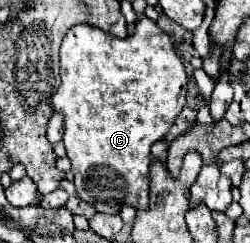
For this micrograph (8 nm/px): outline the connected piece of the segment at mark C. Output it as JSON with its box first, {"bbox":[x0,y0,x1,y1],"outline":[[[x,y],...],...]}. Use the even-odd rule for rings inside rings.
{"bbox":[51,16,187,214],"outline":[[[145,16],[135,22],[133,34],[125,38],[113,38],[111,34],[85,24],[73,26],[63,38],[59,52],[61,86],[53,94],[51,106],[53,112],[65,116],[63,144],[71,160],[71,170],[75,172],[73,182],[77,196],[93,204],[97,212],[113,214],[119,212],[121,204],[143,210],[149,208],[151,146],[171,130],[185,106],[187,94],[187,74],[174,46],[171,36]]]}

